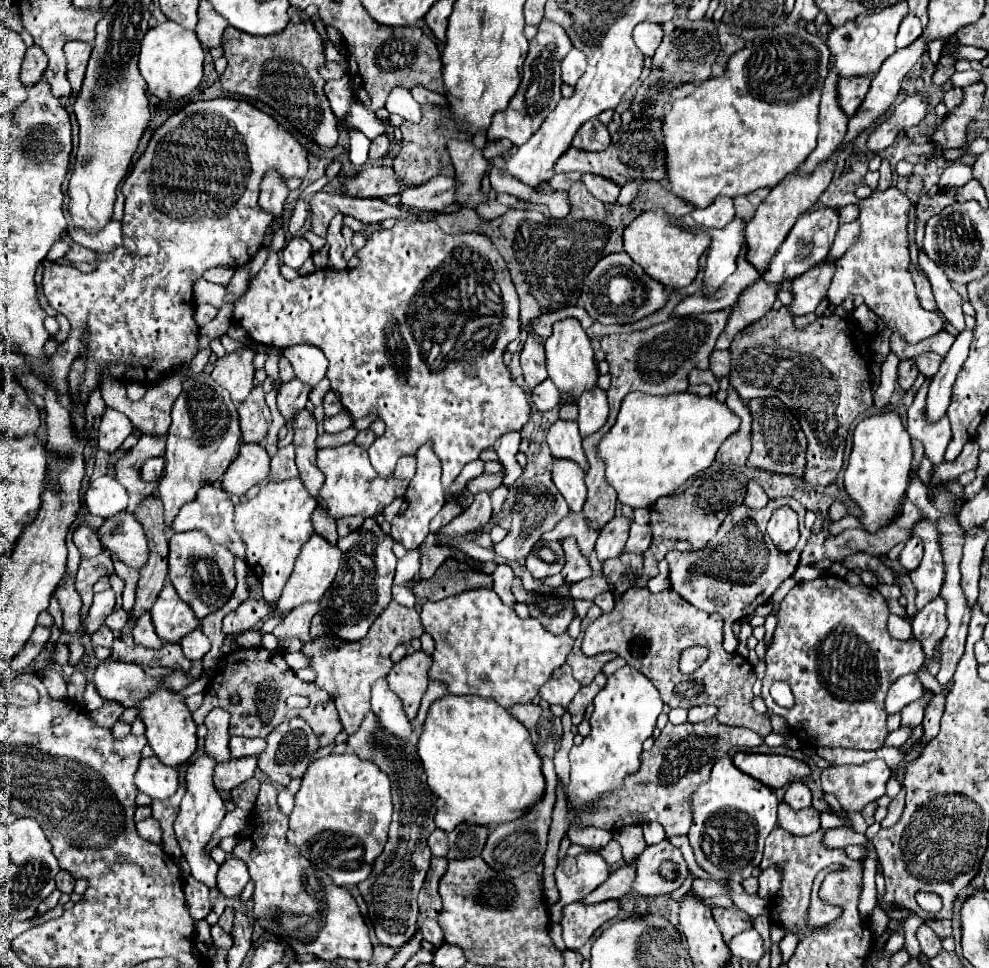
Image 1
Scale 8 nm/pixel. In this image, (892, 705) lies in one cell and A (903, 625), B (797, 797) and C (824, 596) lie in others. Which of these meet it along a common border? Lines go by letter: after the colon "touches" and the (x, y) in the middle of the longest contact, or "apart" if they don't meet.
A: apart
B: apart
C: touches (889, 687)

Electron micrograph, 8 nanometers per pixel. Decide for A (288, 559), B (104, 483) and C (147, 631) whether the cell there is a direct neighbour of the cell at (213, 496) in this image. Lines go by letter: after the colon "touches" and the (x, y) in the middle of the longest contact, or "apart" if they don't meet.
A: touches (239, 532)
B: apart
C: apart

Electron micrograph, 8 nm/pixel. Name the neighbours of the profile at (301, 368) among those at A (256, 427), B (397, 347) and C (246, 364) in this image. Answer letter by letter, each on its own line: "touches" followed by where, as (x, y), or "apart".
A: apart
B: touches (314, 345)
C: apart

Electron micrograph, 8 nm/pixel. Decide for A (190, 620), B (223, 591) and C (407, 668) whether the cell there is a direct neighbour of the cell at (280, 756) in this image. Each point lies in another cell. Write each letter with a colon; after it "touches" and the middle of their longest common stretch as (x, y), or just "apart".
A: apart
B: apart
C: apart

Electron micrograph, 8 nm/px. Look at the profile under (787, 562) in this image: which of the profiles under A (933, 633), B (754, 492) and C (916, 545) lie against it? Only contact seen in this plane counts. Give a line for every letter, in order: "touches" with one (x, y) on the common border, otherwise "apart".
A: apart
B: touches (754, 508)
C: apart

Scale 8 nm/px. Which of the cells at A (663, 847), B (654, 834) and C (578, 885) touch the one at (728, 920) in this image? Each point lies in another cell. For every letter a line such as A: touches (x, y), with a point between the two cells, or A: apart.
A: apart
B: apart
C: apart

